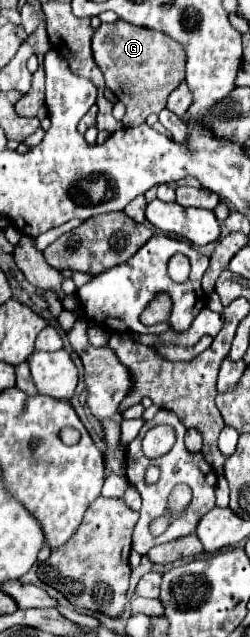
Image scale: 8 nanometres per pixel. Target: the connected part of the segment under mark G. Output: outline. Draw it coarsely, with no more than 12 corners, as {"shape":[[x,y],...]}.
{"shape":[[101,23],[93,57],[125,127],[159,113],[185,79],[183,47]]}

